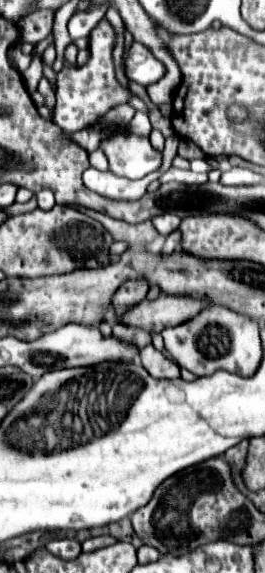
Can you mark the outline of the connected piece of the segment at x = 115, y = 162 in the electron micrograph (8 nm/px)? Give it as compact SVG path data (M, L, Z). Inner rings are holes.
M112 129L98 147L110 163L110 171L126 179L142 179L162 167L162 151L150 145L150 139L128 129Z

